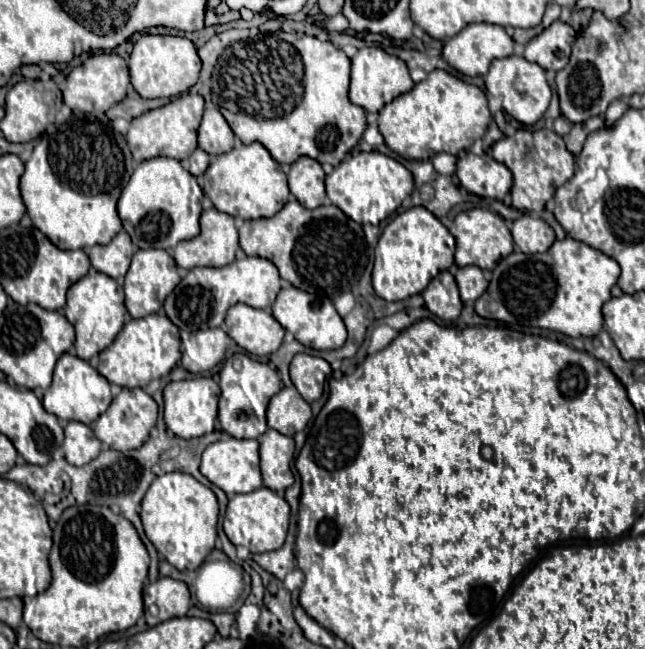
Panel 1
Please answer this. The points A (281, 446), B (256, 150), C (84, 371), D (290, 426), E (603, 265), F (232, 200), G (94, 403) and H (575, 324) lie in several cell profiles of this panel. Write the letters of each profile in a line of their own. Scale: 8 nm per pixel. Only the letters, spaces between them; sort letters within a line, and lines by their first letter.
A
B F
C G
D
E H

